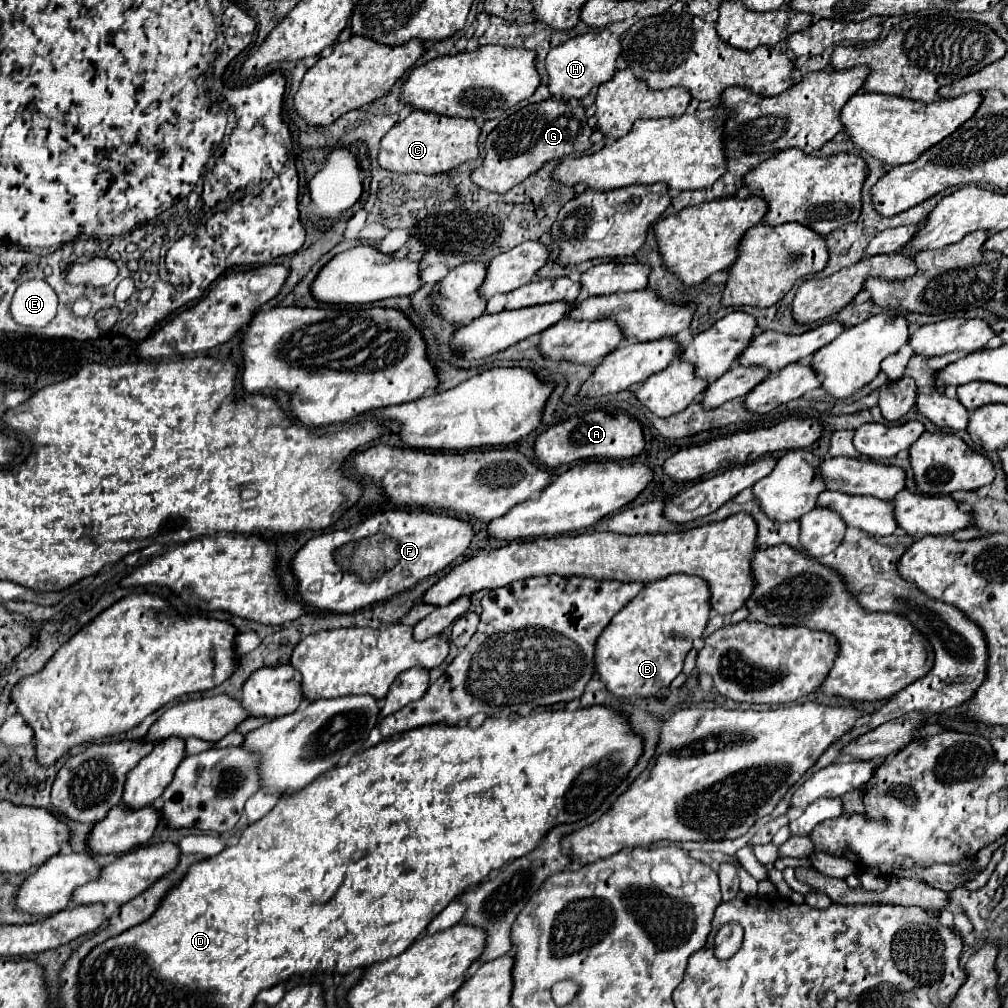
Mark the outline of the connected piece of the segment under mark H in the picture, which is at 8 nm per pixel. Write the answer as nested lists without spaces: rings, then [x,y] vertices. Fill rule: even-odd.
[[[593,29],[585,35],[567,39],[565,43],[553,47],[547,53],[547,73],[549,73],[549,91],[555,99],[571,101],[583,99],[593,87],[609,81],[615,75],[615,61],[621,53],[621,39],[609,29]]]

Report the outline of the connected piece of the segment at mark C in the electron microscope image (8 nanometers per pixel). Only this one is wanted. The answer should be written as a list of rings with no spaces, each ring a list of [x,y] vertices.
[[[415,109],[407,119],[399,121],[383,137],[381,149],[379,149],[379,163],[383,169],[397,171],[397,173],[445,173],[449,169],[459,167],[465,161],[479,157],[479,147],[477,147],[479,133],[481,133],[481,127],[473,119],[445,117],[445,115],[437,115],[437,113],[421,113],[419,109]]]

